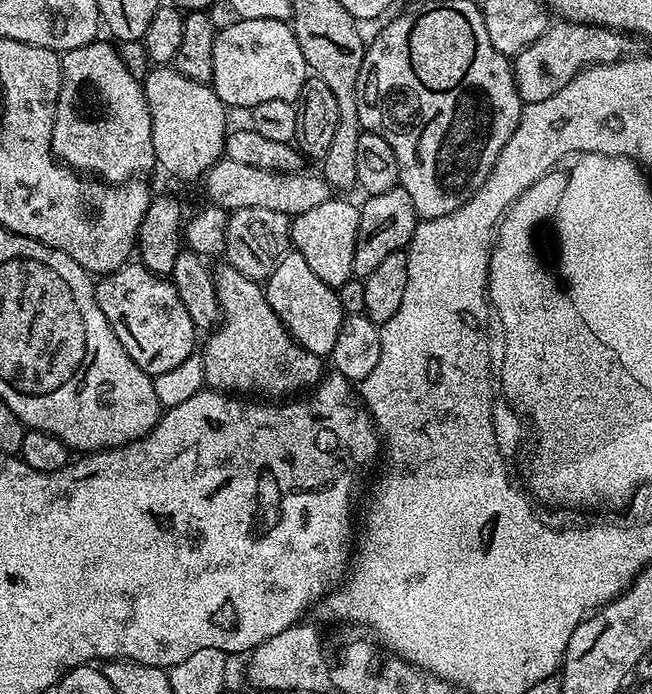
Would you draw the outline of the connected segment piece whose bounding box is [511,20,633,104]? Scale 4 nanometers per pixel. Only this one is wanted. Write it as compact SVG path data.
M573 20L553 23L538 42L526 46L526 50L519 52L511 61L512 77L516 79L521 101L524 104L546 102L550 94L558 94L558 90L562 90L562 86L573 80L583 68L624 59L633 51L631 42L625 33L600 24L579 24Z

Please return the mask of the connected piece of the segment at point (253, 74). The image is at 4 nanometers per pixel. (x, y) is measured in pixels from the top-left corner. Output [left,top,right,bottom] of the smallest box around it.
[212,18,310,110]

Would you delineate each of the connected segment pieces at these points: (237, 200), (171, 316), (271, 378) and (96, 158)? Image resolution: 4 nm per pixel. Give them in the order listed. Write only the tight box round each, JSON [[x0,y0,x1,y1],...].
[[203,158,334,218],[95,262,198,376],[202,266,325,402],[52,38,157,184]]

